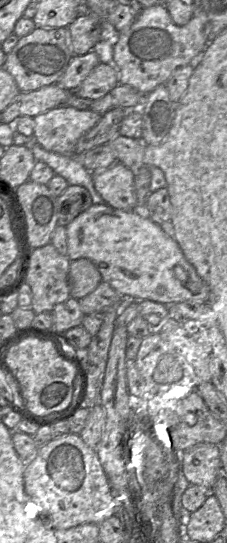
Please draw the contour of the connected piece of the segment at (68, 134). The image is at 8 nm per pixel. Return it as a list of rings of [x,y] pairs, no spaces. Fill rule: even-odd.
[[[61,105],[34,117],[33,136],[45,150],[71,157],[76,143],[93,128],[101,115],[92,110],[78,110]]]

